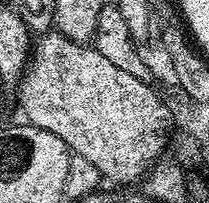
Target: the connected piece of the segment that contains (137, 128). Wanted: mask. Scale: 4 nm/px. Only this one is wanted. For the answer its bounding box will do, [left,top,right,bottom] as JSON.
[17,31,173,187]

